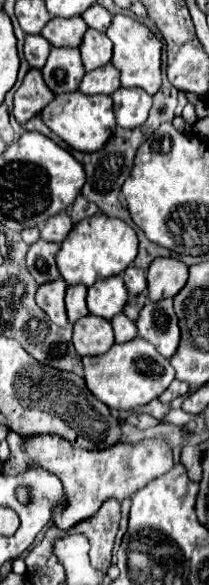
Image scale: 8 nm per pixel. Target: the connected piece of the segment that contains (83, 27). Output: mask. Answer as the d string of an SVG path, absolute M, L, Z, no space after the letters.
M53 17L41 31L41 35L53 45L53 47L79 47L83 33L87 31L87 23L81 17Z

